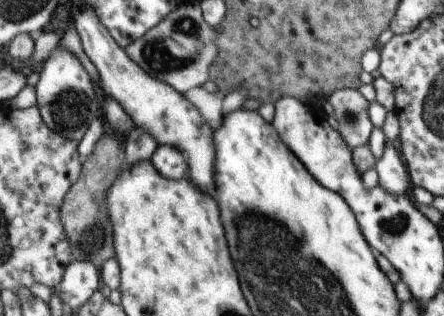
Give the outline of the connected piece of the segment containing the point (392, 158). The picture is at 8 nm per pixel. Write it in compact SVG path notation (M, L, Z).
M386 140L383 156L376 161L375 169L379 176L379 186L392 194L409 194L411 189L408 169L401 160L400 151L398 151L392 142Z

